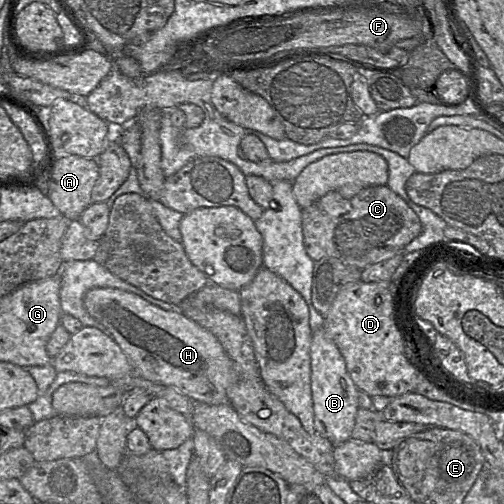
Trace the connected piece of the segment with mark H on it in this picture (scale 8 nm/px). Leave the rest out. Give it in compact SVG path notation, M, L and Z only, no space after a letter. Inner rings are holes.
M93 288L85 294L83 303L89 315L120 346L134 374L151 382L173 387L194 402L229 404L226 390L237 380L232 360L211 332L187 318L181 311L163 310L134 293L117 288Z

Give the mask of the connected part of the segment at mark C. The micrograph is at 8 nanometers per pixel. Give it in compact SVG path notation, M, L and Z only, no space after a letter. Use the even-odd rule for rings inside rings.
M386 185L364 188L350 199L344 198L337 191L330 191L301 210L301 227L305 251L314 262L332 257L361 270L403 252L404 247L422 231L417 214Z

